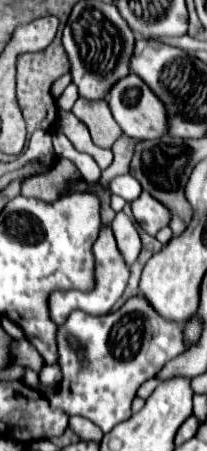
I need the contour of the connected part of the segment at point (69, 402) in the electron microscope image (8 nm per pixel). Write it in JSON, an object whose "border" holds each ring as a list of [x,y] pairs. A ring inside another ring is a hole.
{"border":[[[142,294],[128,298],[116,312],[104,316],[90,316],[76,310],[58,328],[58,364],[62,368],[62,380],[48,400],[52,408],[62,408],[68,416],[80,414],[104,432],[110,432],[118,422],[130,418],[130,404],[138,386],[154,378],[170,358],[180,356],[184,350],[180,324],[162,318]],[[70,336],[84,348],[86,362],[80,360],[76,348],[68,342]]]}

